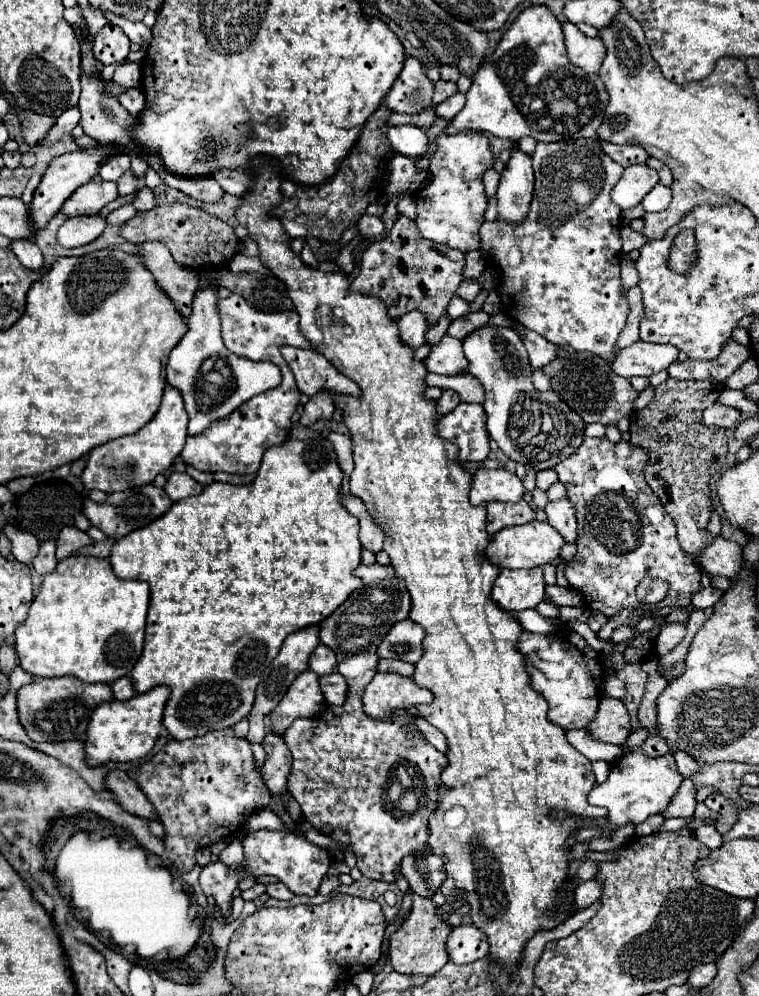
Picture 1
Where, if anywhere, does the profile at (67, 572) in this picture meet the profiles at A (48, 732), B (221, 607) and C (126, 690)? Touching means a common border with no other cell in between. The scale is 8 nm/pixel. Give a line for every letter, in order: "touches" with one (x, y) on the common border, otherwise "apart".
A: touches (74, 676)
B: touches (147, 608)
C: touches (119, 677)

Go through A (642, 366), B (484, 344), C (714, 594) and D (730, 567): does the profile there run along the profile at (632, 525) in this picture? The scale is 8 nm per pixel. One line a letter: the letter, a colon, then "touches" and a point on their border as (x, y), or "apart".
A: apart
B: touches (569, 455)
C: touches (693, 594)
D: touches (698, 564)

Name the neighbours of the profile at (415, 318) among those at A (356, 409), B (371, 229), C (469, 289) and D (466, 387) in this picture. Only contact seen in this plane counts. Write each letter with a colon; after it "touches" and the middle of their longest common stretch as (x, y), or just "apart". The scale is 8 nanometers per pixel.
A: touches (401, 337)
B: apart
C: apart
D: apart

